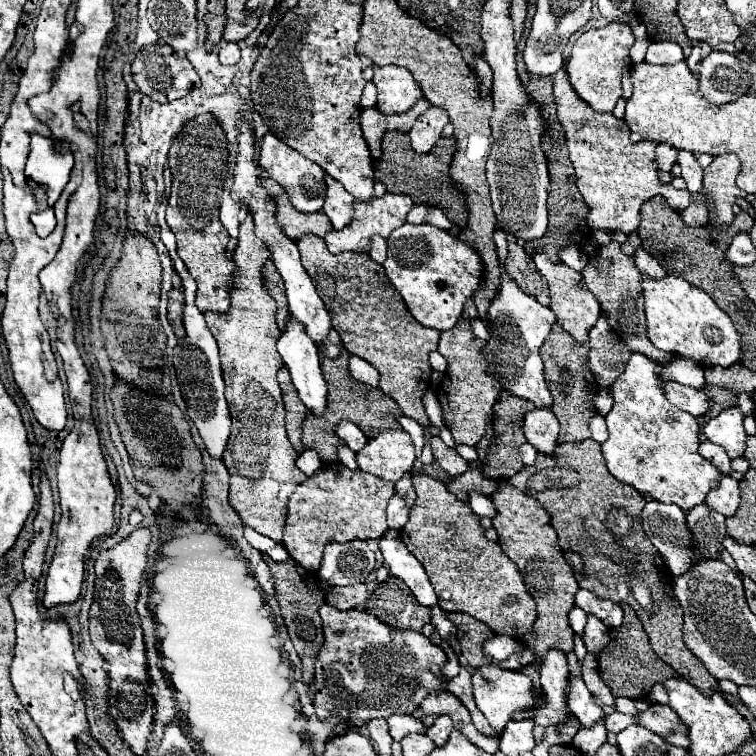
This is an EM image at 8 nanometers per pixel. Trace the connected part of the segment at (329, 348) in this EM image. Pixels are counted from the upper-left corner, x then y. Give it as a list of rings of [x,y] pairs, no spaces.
[[[331,329],[329,335],[327,335],[327,339],[319,345],[319,353],[321,353],[323,357],[335,359],[335,357],[339,357],[339,351],[341,351],[341,339],[339,339],[337,331]]]

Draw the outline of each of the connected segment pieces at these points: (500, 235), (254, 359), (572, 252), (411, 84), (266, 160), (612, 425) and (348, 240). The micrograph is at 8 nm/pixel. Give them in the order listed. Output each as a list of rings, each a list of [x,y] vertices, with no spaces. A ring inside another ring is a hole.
[[[501,229],[495,231],[495,245],[497,245],[499,261],[501,261],[501,267],[503,267],[503,263],[505,263],[505,259],[507,259],[507,237],[505,237],[505,233],[503,233]]]
[[[247,217],[239,227],[239,243],[233,255],[237,271],[233,275],[231,309],[223,315],[205,313],[205,321],[219,345],[225,399],[233,421],[229,443],[223,451],[223,463],[229,471],[229,505],[241,517],[243,527],[251,527],[275,543],[281,543],[287,501],[307,475],[295,465],[299,453],[289,445],[285,433],[285,409],[277,383],[277,371],[283,367],[283,359],[275,349],[281,331],[275,323],[275,301],[267,289],[263,289],[261,277],[261,267],[267,259],[269,253],[263,249],[263,243],[253,237],[251,217]]]
[[[573,245],[563,247],[563,249],[559,251],[559,259],[561,259],[561,263],[569,265],[569,267],[575,269],[575,271],[583,271],[583,267],[587,265],[585,257],[581,255],[581,251],[579,251],[577,247],[573,247]]]
[[[397,65],[375,67],[373,83],[377,87],[377,107],[387,115],[405,113],[419,97],[423,97],[411,73]]]
[[[265,133],[261,141],[261,149],[259,149],[259,167],[267,173],[267,177],[273,177],[287,191],[295,209],[303,213],[321,211],[323,207],[323,169],[317,163],[301,157],[295,149],[279,141],[275,135]]]
[[[633,353],[623,377],[609,387],[615,405],[605,417],[609,439],[601,443],[601,449],[607,467],[617,481],[631,485],[641,495],[651,495],[655,501],[675,503],[683,511],[689,511],[695,505],[705,503],[711,481],[721,479],[723,475],[699,455],[699,423],[693,415],[669,403],[663,381],[675,381],[697,389],[705,387],[703,367],[695,365],[689,357],[677,355],[669,363],[657,363],[641,353]]]
[[[385,193],[383,197],[371,197],[369,201],[353,201],[353,219],[351,225],[347,225],[341,231],[329,231],[323,239],[327,243],[327,249],[331,253],[341,253],[341,251],[355,251],[355,253],[369,253],[371,249],[371,237],[379,235],[383,239],[389,237],[393,229],[405,223],[407,213],[411,211],[413,201],[407,195],[395,195],[395,193]]]

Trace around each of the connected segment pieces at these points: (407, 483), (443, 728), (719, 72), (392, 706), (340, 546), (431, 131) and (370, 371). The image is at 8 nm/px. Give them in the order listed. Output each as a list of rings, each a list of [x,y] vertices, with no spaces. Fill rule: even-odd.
[[[413,469],[407,471],[407,473],[403,475],[403,479],[399,479],[399,481],[395,483],[395,493],[401,495],[401,497],[407,501],[407,507],[413,507],[413,501],[415,501],[415,491],[413,491],[411,477],[413,477]]]
[[[439,715],[435,723],[425,731],[425,735],[435,743],[435,747],[443,747],[447,743],[449,733],[453,731],[453,721],[445,715]]]
[[[713,51],[699,65],[699,91],[715,105],[731,103],[733,97],[741,97],[749,87],[749,75],[731,53]]]
[[[325,603],[319,615],[325,629],[325,643],[315,661],[313,707],[321,721],[337,715],[359,729],[371,719],[409,715],[429,693],[441,689],[443,681],[429,671],[429,665],[443,665],[447,657],[429,637],[387,629],[377,617],[357,609],[339,611]]]
[[[367,541],[329,543],[323,553],[319,577],[329,585],[355,585],[365,583],[371,571],[375,571],[375,555]]]
[[[429,107],[413,125],[409,131],[411,137],[411,147],[415,153],[427,153],[431,147],[441,139],[443,127],[449,123],[449,117],[443,109],[439,107]]]
[[[353,355],[349,357],[349,373],[353,379],[357,379],[361,383],[375,385],[379,381],[379,373],[369,363],[359,363],[359,359]]]

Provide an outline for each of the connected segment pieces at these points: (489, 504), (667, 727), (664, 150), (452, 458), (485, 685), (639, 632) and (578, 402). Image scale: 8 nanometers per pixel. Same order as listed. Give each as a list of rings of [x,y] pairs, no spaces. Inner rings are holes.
[[[469,491],[469,505],[473,513],[479,517],[495,517],[495,507],[489,495],[483,495],[479,491]]]
[[[649,705],[645,713],[639,715],[639,725],[647,727],[661,735],[667,743],[689,749],[691,741],[687,739],[687,725],[681,723],[679,715],[669,705]]]
[[[657,145],[657,161],[661,171],[671,171],[677,163],[677,149],[673,145]]]
[[[439,437],[431,439],[431,451],[433,451],[435,461],[441,465],[441,469],[447,471],[451,477],[461,475],[469,469],[469,463],[455,449],[447,447]]]
[[[495,663],[489,665],[481,665],[473,671],[473,693],[475,693],[475,703],[479,707],[479,711],[487,717],[489,725],[499,733],[505,729],[505,725],[517,715],[517,713],[525,713],[531,709],[539,709],[545,705],[545,695],[543,691],[533,693],[533,683],[527,675],[519,673],[519,671],[507,671],[497,667]]]
[[[621,605],[623,623],[615,629],[609,629],[609,645],[599,655],[599,675],[603,683],[611,689],[613,697],[629,697],[629,699],[647,699],[649,691],[655,683],[663,683],[675,673],[667,663],[663,663],[649,645],[649,637],[643,631],[641,621],[637,619],[631,605]]]
[[[553,325],[551,335],[541,345],[541,359],[545,365],[545,381],[553,395],[553,413],[561,425],[559,443],[579,443],[591,437],[589,431],[589,419],[597,413],[593,405],[593,397],[599,391],[599,385],[595,385],[595,379],[591,377],[591,371],[587,369],[587,347],[589,345],[573,345],[571,335],[559,325]]]

